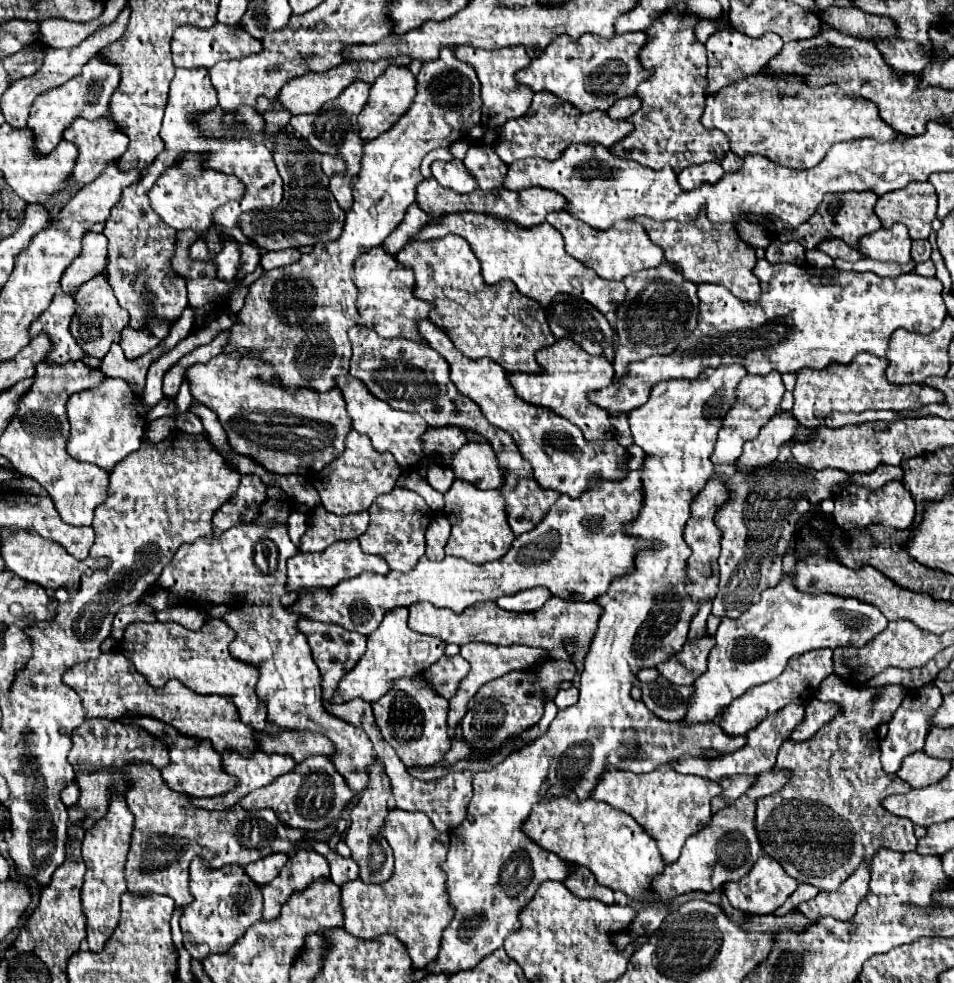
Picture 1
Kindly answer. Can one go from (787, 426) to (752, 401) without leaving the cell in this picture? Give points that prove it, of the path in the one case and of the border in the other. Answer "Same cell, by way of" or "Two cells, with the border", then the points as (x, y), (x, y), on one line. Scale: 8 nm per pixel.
Two cells, with the border (735, 464), (742, 455), (743, 445), (757, 437), (760, 430), (771, 420), (771, 417), (775, 416), (775, 413), (778, 413), (779, 409)

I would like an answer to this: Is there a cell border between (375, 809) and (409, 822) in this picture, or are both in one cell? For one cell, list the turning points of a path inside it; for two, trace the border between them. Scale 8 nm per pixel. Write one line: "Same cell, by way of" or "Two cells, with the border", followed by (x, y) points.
Two cells, with the border (359, 878), (366, 884), (383, 884), (393, 874), (394, 853), (389, 842), (382, 834), (387, 815), (392, 807)

